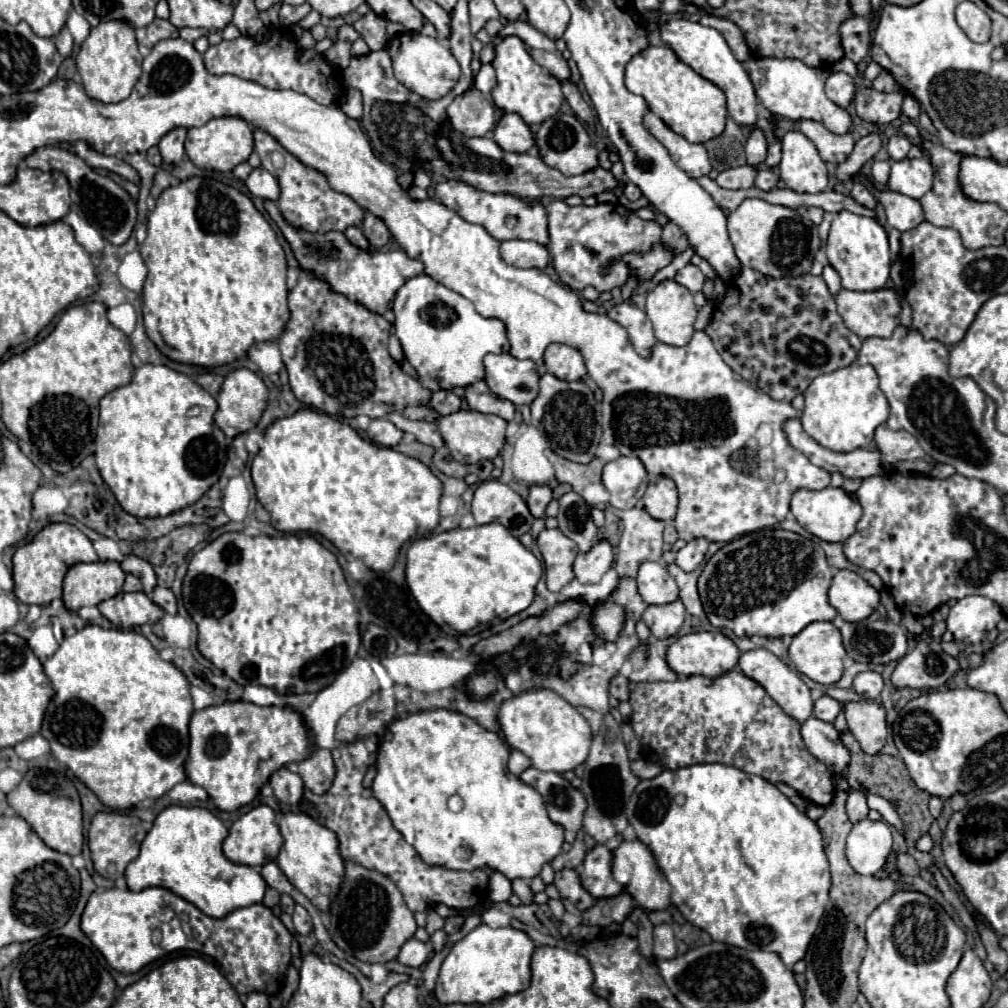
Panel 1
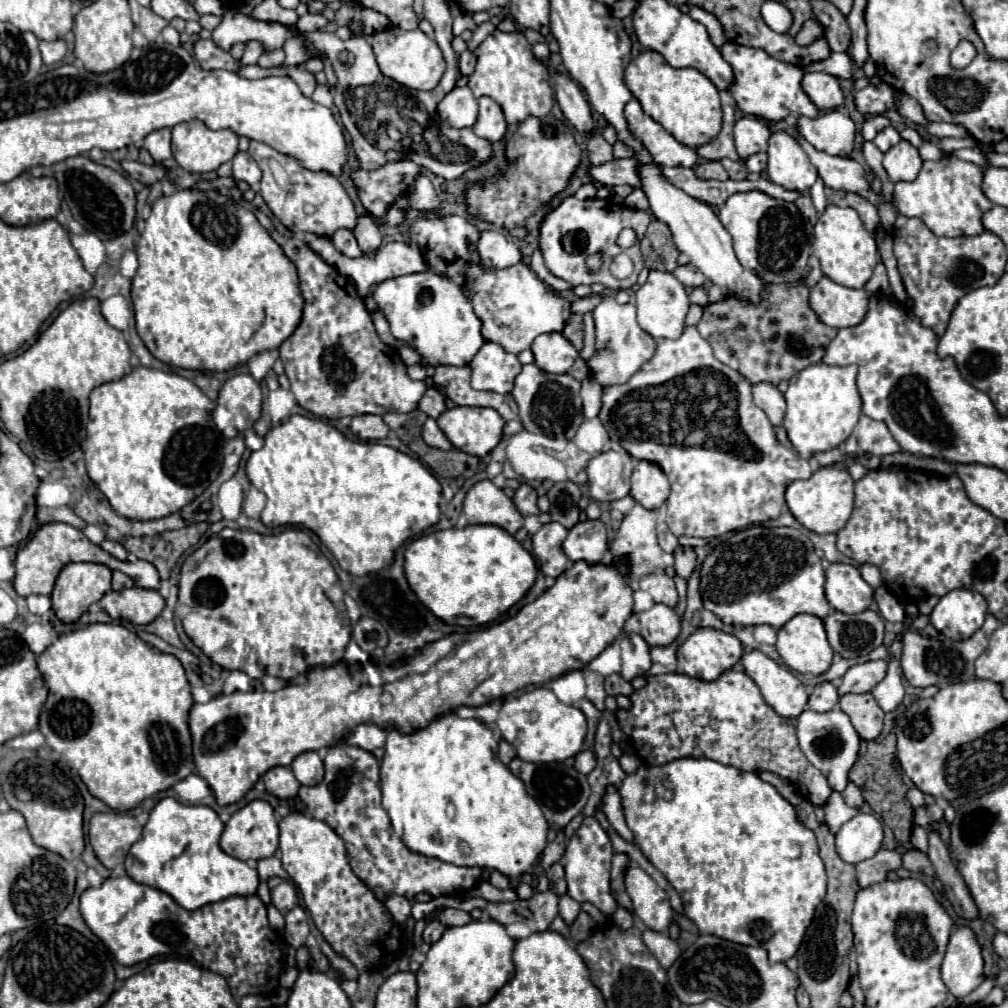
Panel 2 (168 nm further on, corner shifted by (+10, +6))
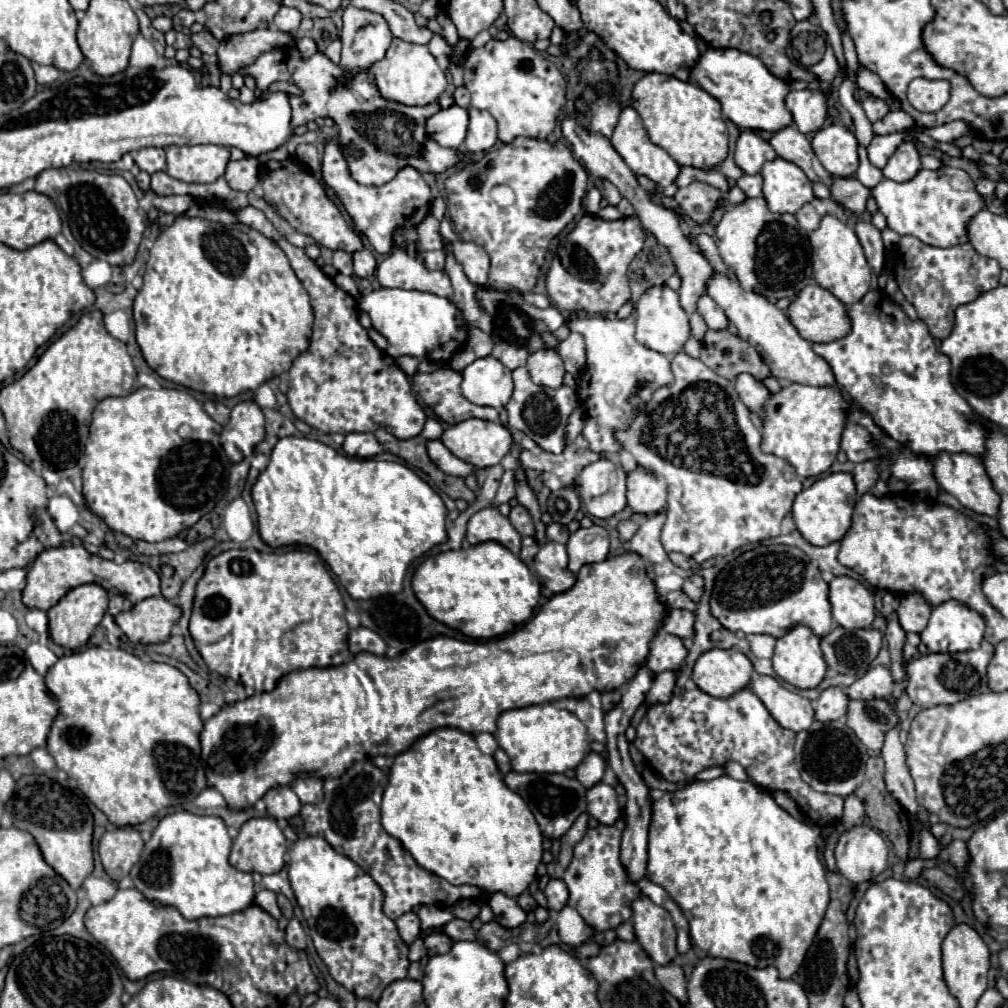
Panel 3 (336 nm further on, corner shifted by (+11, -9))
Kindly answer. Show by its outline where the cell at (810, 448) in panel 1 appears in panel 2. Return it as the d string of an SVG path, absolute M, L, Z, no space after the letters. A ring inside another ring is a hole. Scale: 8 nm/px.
M753 383L753 403L767 413L773 425L781 425L781 417L785 415L785 397L773 383Z

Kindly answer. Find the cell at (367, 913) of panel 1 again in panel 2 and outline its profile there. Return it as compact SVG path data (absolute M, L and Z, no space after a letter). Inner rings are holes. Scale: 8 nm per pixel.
M389 895L385 901L385 907L389 909L389 913L393 915L393 919L397 923L405 923L411 917L411 901L399 895Z

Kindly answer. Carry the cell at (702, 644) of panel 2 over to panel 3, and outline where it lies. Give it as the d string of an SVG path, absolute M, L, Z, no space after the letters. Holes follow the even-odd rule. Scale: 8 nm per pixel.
M714 648L698 656L692 668L692 680L706 694L728 698L750 684L752 672L752 662L740 650Z

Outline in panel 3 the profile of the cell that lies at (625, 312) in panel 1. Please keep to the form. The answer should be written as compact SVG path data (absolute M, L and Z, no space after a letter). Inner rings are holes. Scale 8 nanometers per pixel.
M586 316L586 318L572 318L568 328L580 332L586 340L586 368L580 370L576 376L578 396L582 410L586 414L586 426L582 434L590 442L590 450L604 454L604 452L620 452L620 444L614 438L616 428L628 428L634 414L646 404L652 392L660 386L672 384L674 376L670 370L670 358L642 346L634 338L634 324L632 316L622 320L610 320L606 316Z

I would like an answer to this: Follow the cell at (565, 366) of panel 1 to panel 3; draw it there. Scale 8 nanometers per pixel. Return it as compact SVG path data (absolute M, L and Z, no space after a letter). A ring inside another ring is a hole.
M538 350L530 354L526 362L526 370L532 382L548 388L560 388L566 374L564 362L556 350Z

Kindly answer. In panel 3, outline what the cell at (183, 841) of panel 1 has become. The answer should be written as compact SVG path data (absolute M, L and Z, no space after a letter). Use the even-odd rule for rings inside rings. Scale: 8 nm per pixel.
M174 812L160 820L130 878L148 900L176 908L186 920L242 912L254 902L254 880L252 874L228 864L230 848L232 840L222 818Z

